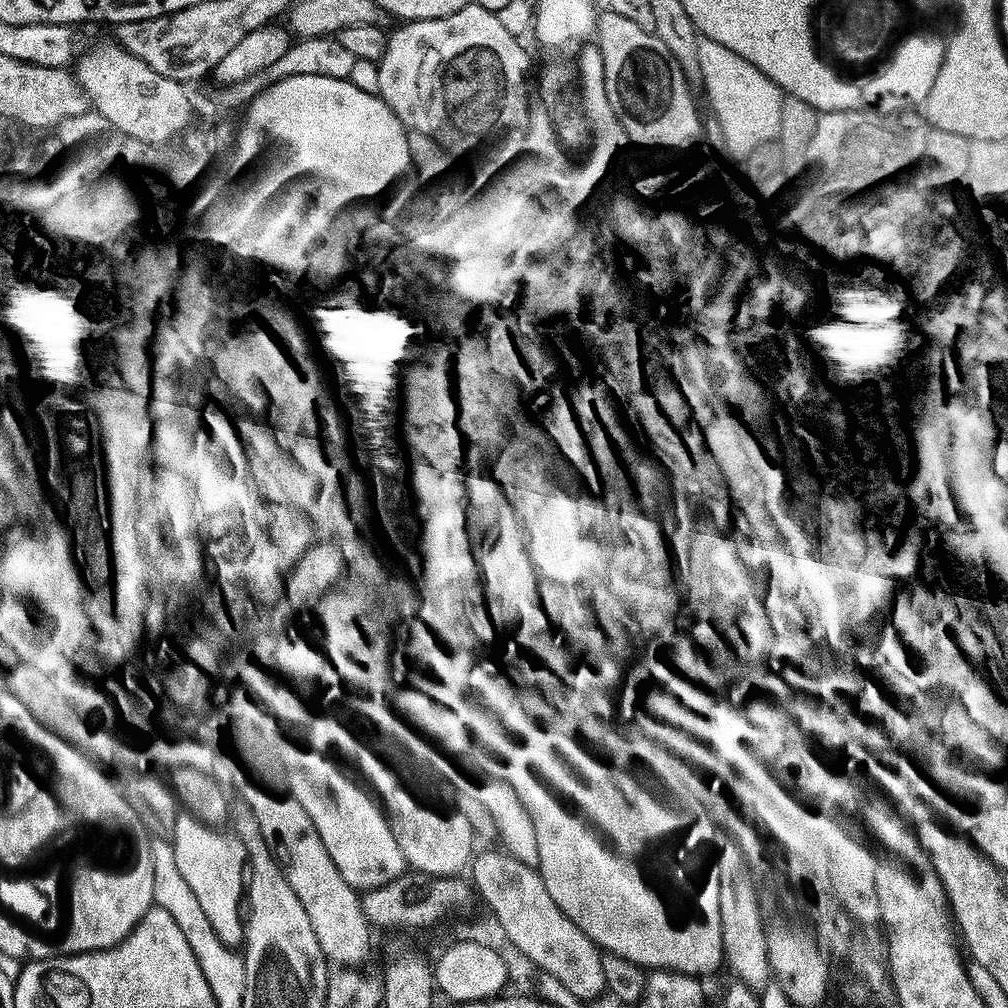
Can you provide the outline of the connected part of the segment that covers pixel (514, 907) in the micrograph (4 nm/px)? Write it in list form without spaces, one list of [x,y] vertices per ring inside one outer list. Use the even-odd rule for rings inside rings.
[[[503,850],[497,852],[477,853],[470,865],[470,880],[473,888],[476,889],[482,904],[489,908],[490,916],[502,924],[506,930],[510,942],[518,948],[532,962],[543,975],[558,978],[570,994],[574,994],[580,1000],[591,1002],[599,992],[605,991],[604,975],[602,974],[602,962],[600,961],[602,952],[596,944],[550,898],[550,890],[542,882],[539,871],[536,868],[528,868],[518,858],[508,855]]]

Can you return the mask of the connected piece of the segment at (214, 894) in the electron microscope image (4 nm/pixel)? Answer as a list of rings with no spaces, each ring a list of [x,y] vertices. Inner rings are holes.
[[[187,814],[177,815],[171,825],[170,843],[174,850],[174,862],[186,878],[186,886],[194,890],[194,898],[198,898],[198,906],[214,922],[220,922],[224,916],[224,908],[241,907],[246,896],[246,857],[244,844],[239,836],[219,832],[219,827],[204,824]]]

